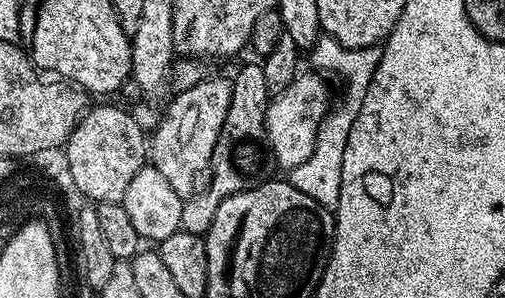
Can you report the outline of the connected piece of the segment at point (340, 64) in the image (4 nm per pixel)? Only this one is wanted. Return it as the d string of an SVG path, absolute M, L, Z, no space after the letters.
M321 35L308 57L310 63L313 64L310 66L314 70L325 75L334 73L335 76L342 77L343 80L349 82L345 85L345 98L338 105L336 102L323 119L307 163L299 163L299 167L288 170L287 180L289 184L299 187L299 191L303 191L303 195L311 195L311 199L315 199L315 203L333 207L336 206L339 199L341 172L343 171L343 147L347 147L347 135L351 135L351 127L359 115L359 107L363 103L367 87L375 75L375 67L379 67L381 49L377 47L348 49L339 44L334 37Z

